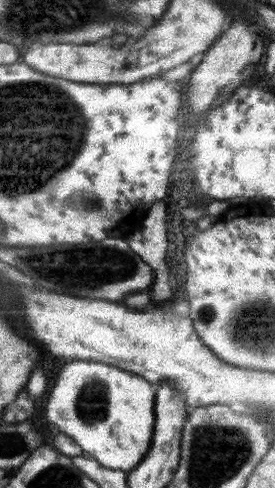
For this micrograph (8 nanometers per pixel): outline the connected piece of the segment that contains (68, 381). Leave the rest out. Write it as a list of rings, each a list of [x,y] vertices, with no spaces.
[[[67,361],[57,373],[45,405],[45,419],[68,435],[103,467],[130,472],[146,456],[154,432],[152,383],[114,365]]]

